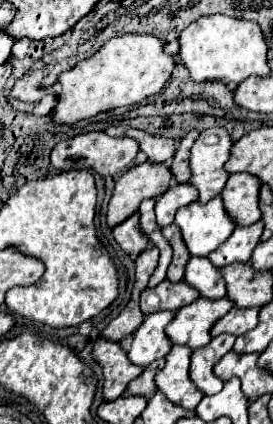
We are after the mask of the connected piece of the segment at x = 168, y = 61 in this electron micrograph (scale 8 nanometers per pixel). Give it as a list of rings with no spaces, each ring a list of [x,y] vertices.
[[[122,35],[106,41],[92,57],[76,63],[70,71],[60,73],[58,83],[64,91],[52,109],[52,121],[58,125],[72,125],[124,105],[134,105],[150,95],[156,95],[174,69],[172,55],[164,53],[164,41],[154,35]]]

